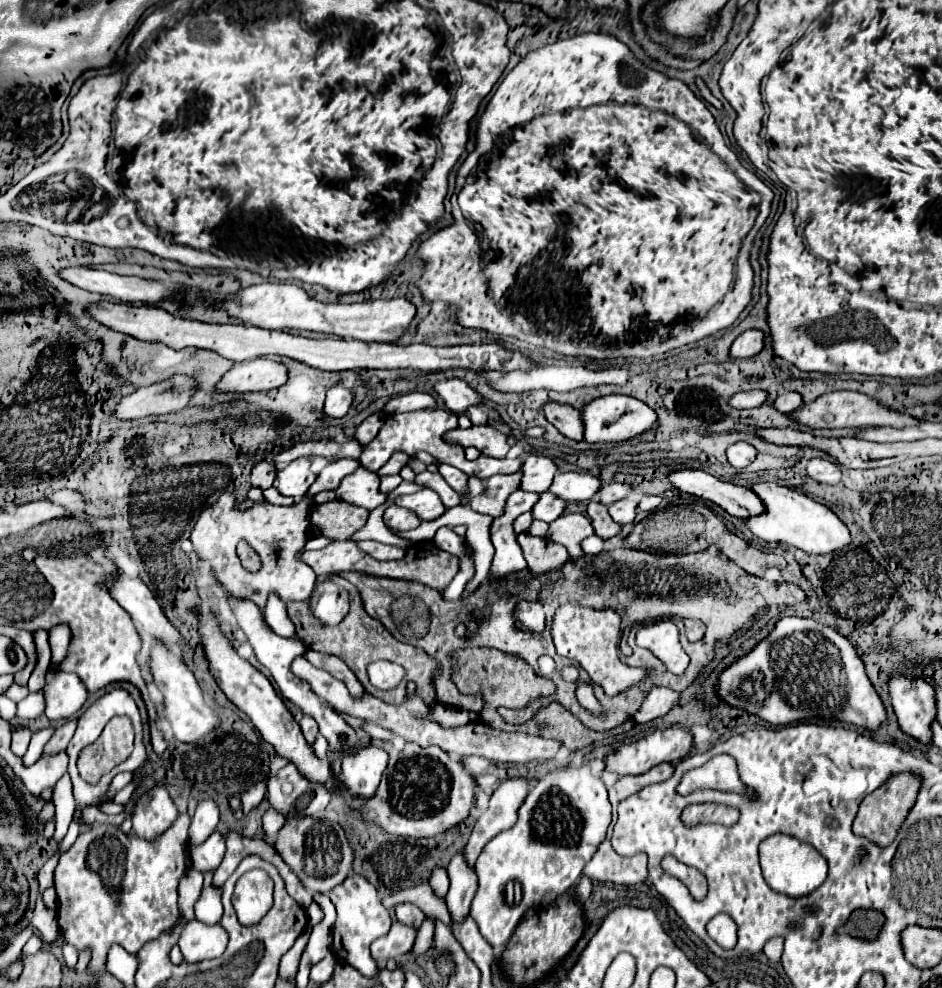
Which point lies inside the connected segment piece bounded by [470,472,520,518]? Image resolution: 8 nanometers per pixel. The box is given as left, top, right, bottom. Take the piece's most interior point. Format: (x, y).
(491, 501)

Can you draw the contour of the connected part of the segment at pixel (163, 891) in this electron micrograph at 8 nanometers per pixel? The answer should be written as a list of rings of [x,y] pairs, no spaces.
[[[178,814],[176,822],[160,834],[160,838],[146,840],[136,834],[124,834],[118,826],[100,824],[86,834],[80,834],[76,842],[66,850],[54,872],[54,888],[58,894],[58,924],[66,944],[78,950],[90,946],[90,966],[96,972],[104,968],[106,950],[110,944],[120,944],[126,952],[138,952],[148,940],[158,938],[164,930],[172,928],[180,920],[178,910],[178,880],[188,868],[188,826],[190,816]]]

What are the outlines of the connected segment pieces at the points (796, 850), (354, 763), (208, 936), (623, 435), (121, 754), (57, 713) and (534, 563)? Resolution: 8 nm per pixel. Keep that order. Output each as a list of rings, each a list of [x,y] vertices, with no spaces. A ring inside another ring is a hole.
[[[772,834],[760,844],[760,866],[762,866],[762,876],[766,884],[774,892],[780,892],[792,898],[806,896],[812,890],[816,890],[826,880],[826,872],[828,872],[826,860],[820,852],[816,852],[816,848],[784,834]]]
[[[362,746],[344,754],[342,758],[342,782],[352,796],[370,798],[380,782],[380,776],[386,768],[388,754],[378,746]]]
[[[192,920],[182,928],[182,936],[178,942],[184,960],[190,964],[218,958],[220,954],[224,954],[226,944],[228,932],[220,924],[208,926],[198,920]]]
[[[602,396],[582,410],[582,422],[584,422],[584,440],[586,442],[620,442],[628,440],[632,436],[642,434],[644,430],[652,428],[656,422],[654,410],[650,410],[644,402],[632,398],[632,396]]]
[[[124,716],[112,718],[100,738],[92,746],[86,746],[82,750],[78,758],[80,776],[90,784],[98,782],[106,772],[110,772],[130,756],[132,742],[134,730],[130,720]]]
[[[56,672],[46,676],[44,714],[50,720],[68,720],[76,716],[82,710],[86,698],[88,692],[84,690],[84,684],[80,682],[80,678],[76,678],[76,674]]]
[[[522,532],[522,534],[516,534],[516,542],[520,544],[524,552],[524,558],[528,562],[528,570],[532,576],[548,574],[568,562],[566,548],[556,544],[550,538],[532,536],[532,534]]]

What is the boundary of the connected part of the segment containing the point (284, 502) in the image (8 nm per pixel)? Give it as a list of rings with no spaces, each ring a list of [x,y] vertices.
[[[274,486],[264,490],[264,502],[266,502],[266,504],[274,504],[274,506],[292,506],[292,504],[294,504],[294,500],[292,500],[292,498],[280,496],[280,494],[278,494],[278,490],[276,490]]]

